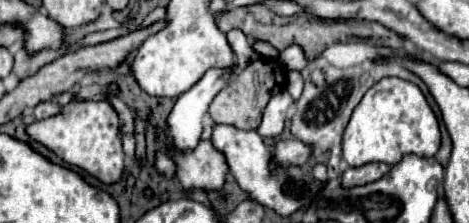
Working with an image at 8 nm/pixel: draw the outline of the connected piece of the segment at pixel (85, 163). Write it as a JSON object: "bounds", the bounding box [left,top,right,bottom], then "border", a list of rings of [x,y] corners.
{"bounds":[27,100,125,184],"border":[[[105,100],[101,102],[69,102],[63,108],[63,114],[47,118],[43,122],[35,122],[27,126],[27,134],[37,142],[53,150],[59,158],[69,162],[71,166],[79,166],[87,170],[91,176],[99,178],[105,184],[117,182],[123,172],[125,154],[119,138],[119,118],[113,106]]]}

